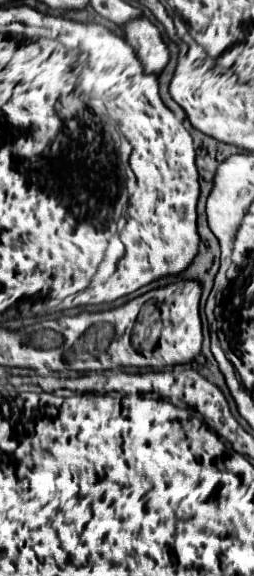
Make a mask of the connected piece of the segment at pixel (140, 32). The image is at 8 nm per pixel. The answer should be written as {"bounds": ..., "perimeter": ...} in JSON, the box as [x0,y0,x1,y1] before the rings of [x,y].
{"bounds":[125,20,169,76],"perimeter":[[[133,20],[125,26],[125,40],[133,46],[137,58],[141,54],[141,64],[147,74],[159,76],[169,64],[169,46],[163,42],[161,32],[147,20]]]}

